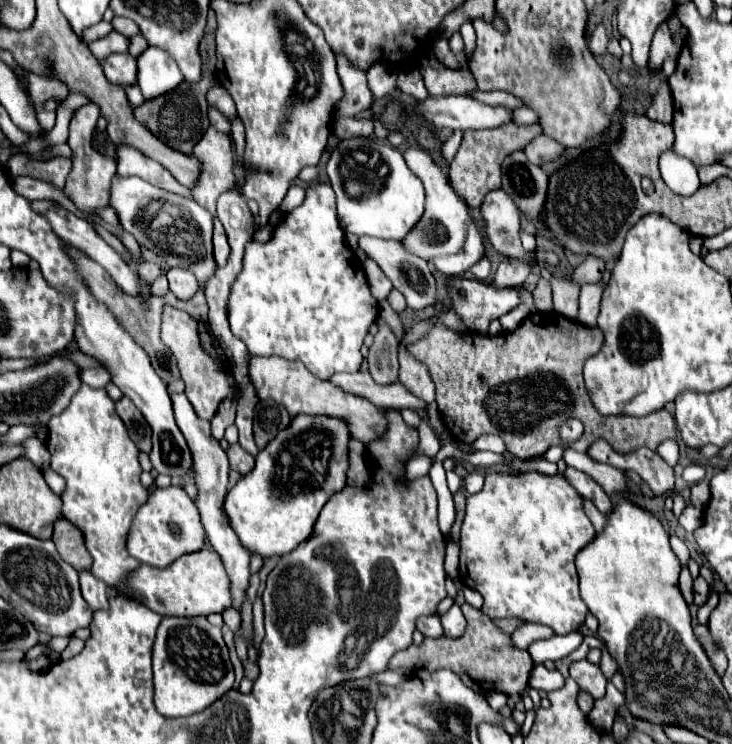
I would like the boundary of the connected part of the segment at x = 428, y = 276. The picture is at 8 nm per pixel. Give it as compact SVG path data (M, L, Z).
M360 236L358 246L366 252L366 256L370 260L378 262L378 266L390 278L394 288L404 294L404 298L412 310L422 310L436 302L436 280L434 280L432 272L428 270L426 260L410 254L402 244L398 244L394 240L378 240L378 238L370 238L370 236Z

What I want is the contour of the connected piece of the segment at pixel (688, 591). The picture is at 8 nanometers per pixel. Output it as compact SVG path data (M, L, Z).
M681 566L681 572L679 577L680 589L682 590L683 596L688 604L693 603L693 596L692 596L692 584L693 579L689 572L687 566Z

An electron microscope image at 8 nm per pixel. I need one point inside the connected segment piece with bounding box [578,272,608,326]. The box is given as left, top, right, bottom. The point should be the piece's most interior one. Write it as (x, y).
(590, 295)

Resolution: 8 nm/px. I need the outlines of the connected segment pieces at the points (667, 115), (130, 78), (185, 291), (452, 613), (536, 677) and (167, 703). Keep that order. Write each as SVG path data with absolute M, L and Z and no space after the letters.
M664 82L660 86L660 90L656 92L656 96L652 98L652 104L650 108L646 110L646 116L650 116L652 120L656 122L666 122L670 124L672 122L672 92L670 92L670 86Z
M110 54L104 60L102 68L104 68L106 78L112 84L118 84L118 86L136 84L138 68L136 68L136 58L130 56L130 54Z
M170 268L168 270L168 282L170 282L170 292L180 298L180 300L190 300L196 290L198 290L198 280L190 270L184 268Z
M454 604L446 614L442 614L440 620L442 620L444 636L448 636L448 638L462 636L464 628L466 628L466 618L464 618L464 614L462 614L462 610L460 610L458 604Z
M540 664L540 666L534 666L528 684L532 688L536 688L536 690L552 692L552 690L558 690L558 688L564 686L564 678L562 678L562 674L558 670L548 670L548 668L544 668Z
M206 616L164 618L158 626L152 648L154 670L154 704L166 718L192 716L214 704L234 686L234 668L220 628L212 626Z

